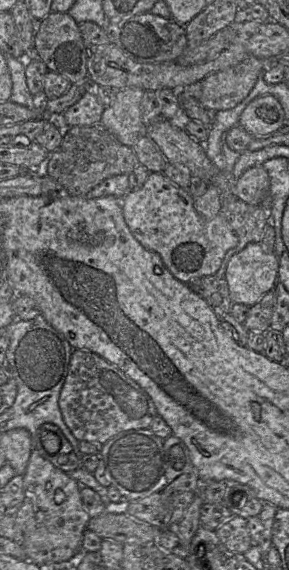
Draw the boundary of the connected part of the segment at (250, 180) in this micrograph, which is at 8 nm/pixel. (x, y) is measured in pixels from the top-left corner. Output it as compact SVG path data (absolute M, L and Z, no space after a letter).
M262 165L253 166L233 181L233 194L250 205L260 205L270 194L270 179Z

